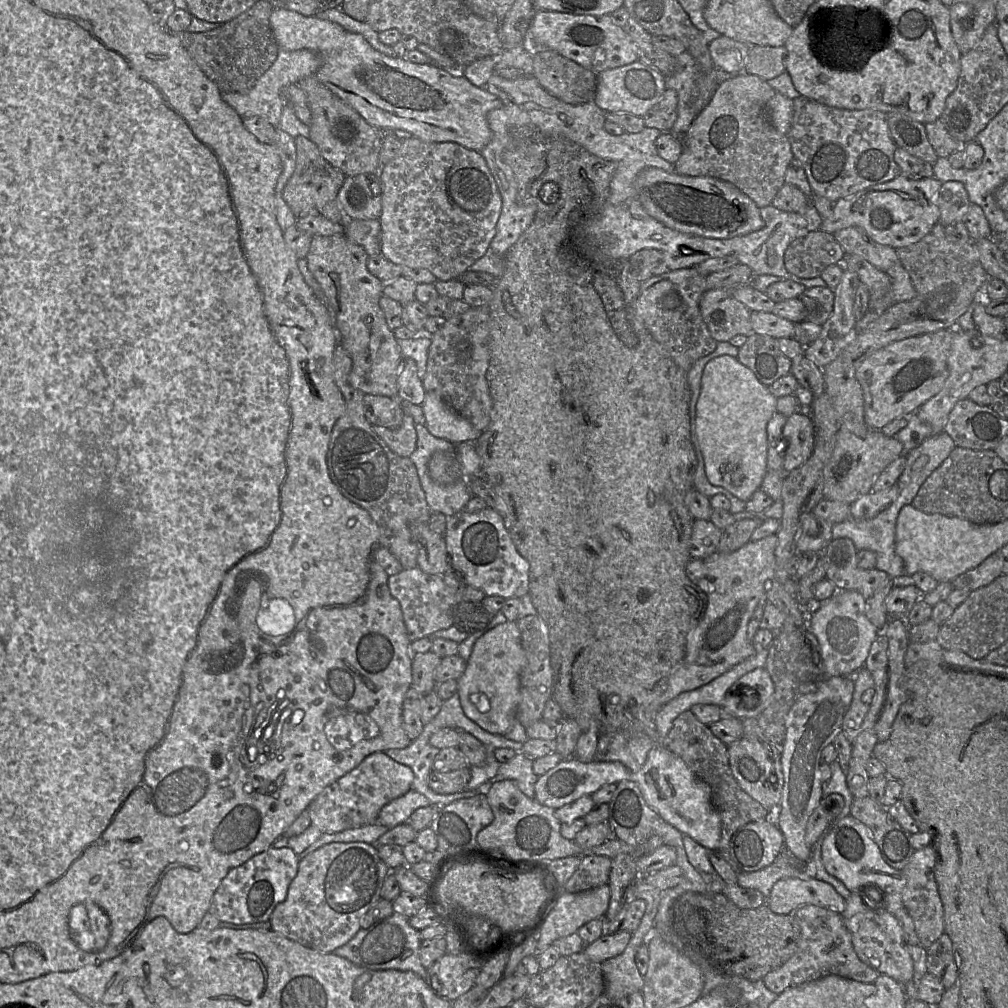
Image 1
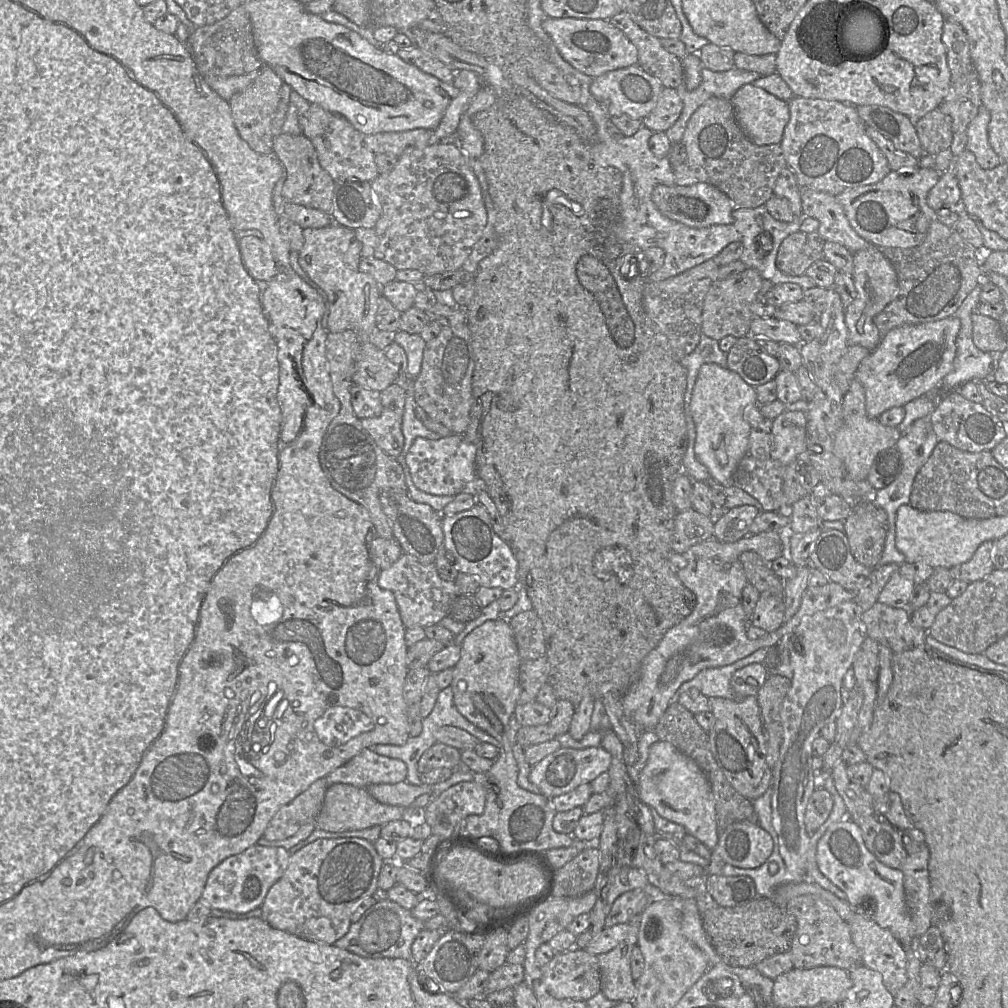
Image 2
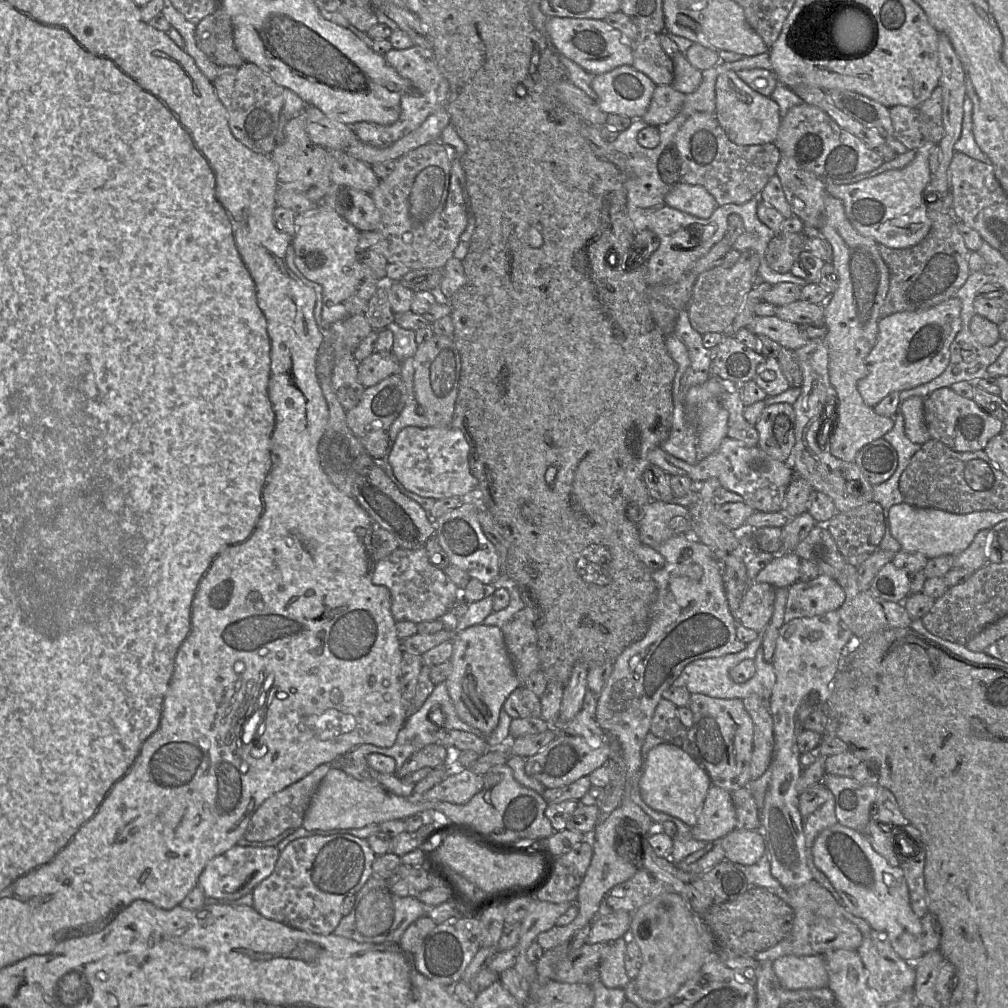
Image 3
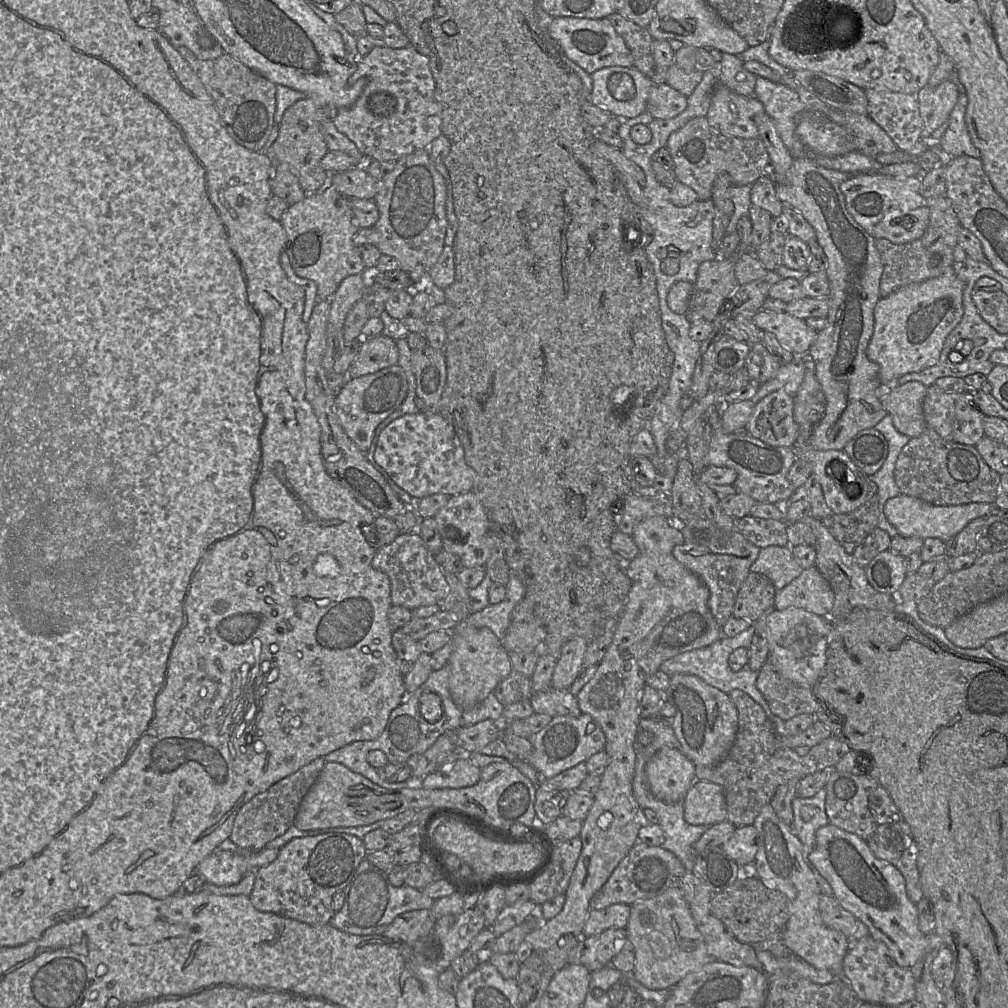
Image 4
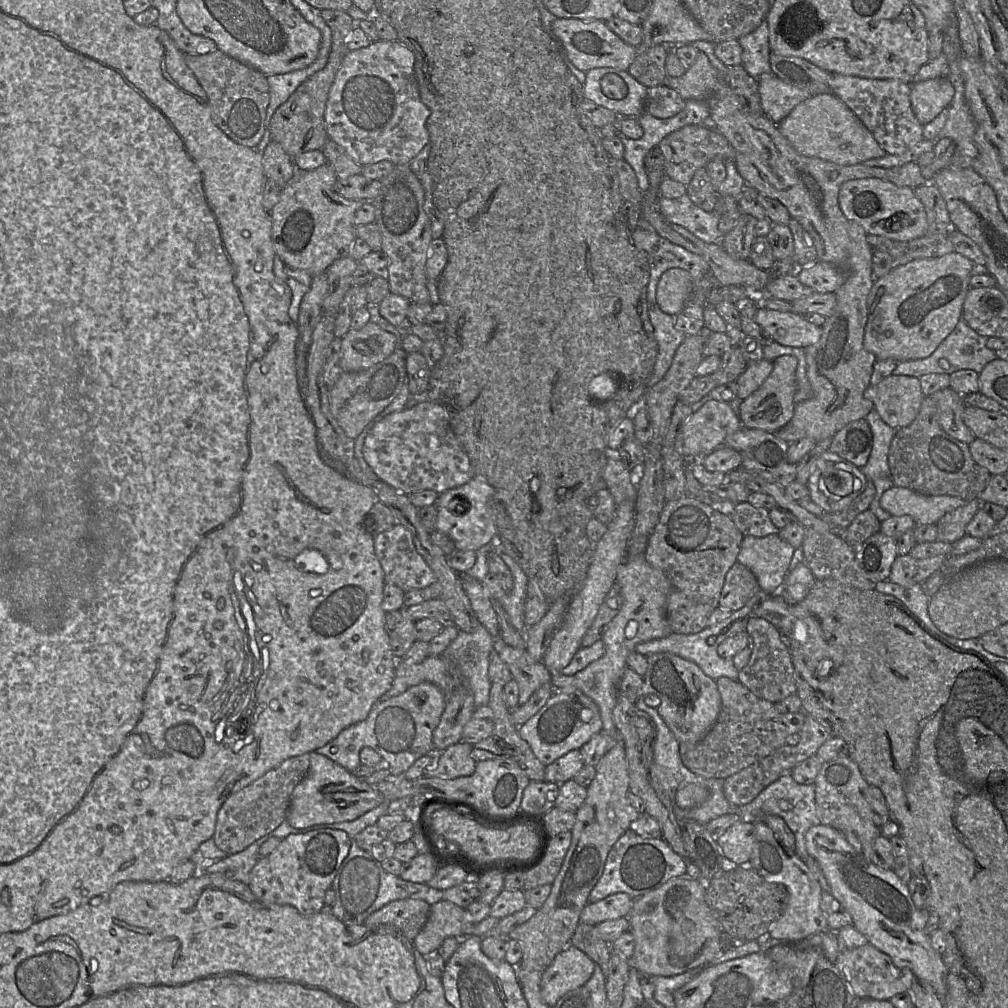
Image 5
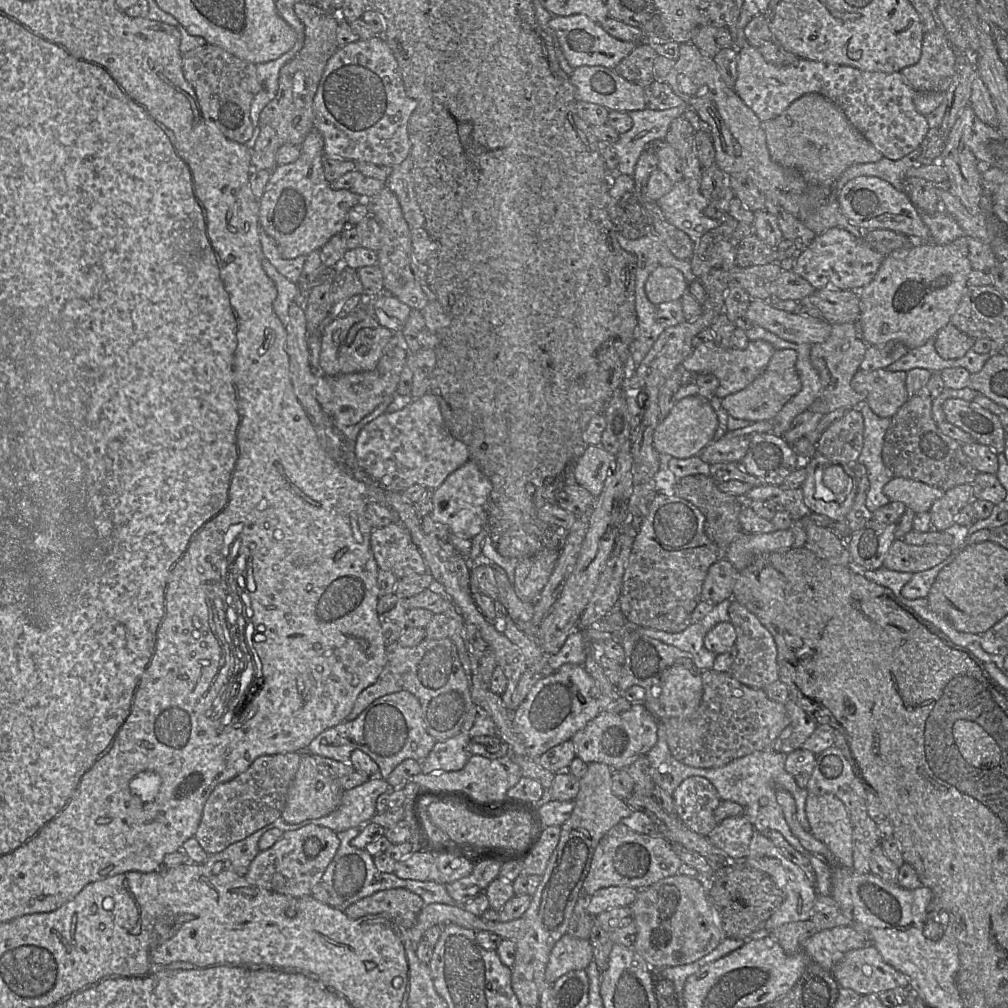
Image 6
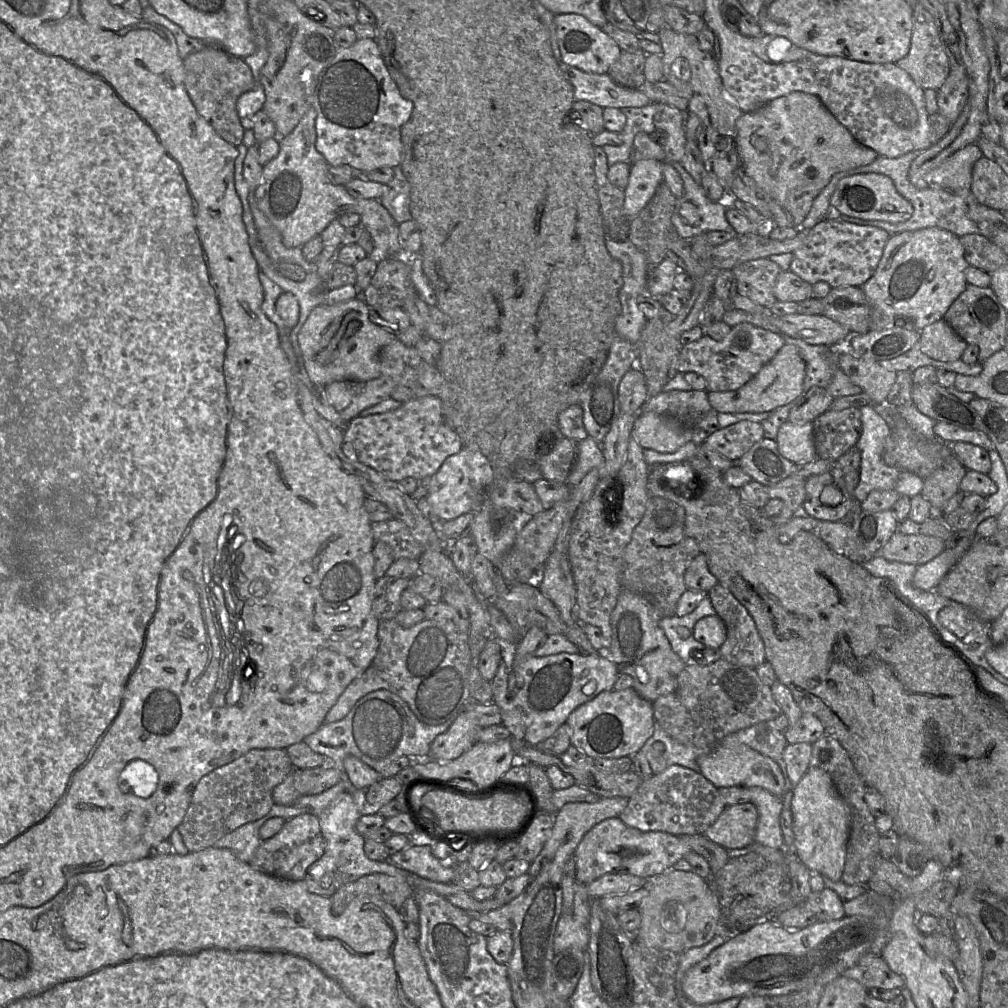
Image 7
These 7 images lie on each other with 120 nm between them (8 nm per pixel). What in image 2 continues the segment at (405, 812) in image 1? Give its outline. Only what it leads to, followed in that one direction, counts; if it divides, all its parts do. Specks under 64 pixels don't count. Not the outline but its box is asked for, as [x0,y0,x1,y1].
[367,781,432,810]

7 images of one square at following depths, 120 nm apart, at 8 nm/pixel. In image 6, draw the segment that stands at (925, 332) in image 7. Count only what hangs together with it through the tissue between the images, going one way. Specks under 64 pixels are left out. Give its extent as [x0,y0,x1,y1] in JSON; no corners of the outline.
[934,322,975,359]

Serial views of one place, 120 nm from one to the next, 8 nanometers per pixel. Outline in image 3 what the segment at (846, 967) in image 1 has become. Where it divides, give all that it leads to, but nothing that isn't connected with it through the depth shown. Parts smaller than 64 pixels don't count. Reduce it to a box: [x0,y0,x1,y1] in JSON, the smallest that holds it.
[755,881,863,962]

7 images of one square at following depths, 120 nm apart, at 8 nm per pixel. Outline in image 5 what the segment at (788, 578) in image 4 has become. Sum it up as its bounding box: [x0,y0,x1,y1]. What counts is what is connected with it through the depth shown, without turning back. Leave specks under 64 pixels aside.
[737,535,795,596]

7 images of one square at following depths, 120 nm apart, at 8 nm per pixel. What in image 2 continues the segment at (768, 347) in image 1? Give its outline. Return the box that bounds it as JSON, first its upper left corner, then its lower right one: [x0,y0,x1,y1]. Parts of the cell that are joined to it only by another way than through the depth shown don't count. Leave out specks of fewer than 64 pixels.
[726,335,782,387]

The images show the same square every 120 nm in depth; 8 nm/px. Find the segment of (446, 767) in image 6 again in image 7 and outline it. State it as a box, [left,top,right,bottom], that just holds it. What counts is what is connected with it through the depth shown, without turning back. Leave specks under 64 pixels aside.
[429,710,481,762]

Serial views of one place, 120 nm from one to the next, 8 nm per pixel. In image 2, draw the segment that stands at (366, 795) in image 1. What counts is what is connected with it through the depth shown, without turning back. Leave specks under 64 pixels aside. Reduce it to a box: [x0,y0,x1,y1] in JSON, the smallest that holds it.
[326,748,407,788]

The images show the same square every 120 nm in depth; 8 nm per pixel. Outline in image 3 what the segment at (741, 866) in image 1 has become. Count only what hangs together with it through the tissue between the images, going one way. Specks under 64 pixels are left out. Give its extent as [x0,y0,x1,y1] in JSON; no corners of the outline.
[722,829,766,865]

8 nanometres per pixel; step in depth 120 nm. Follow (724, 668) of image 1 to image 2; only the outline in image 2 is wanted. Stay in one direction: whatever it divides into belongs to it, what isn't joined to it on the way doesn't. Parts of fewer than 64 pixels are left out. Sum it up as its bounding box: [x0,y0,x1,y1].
[622,532,854,731]

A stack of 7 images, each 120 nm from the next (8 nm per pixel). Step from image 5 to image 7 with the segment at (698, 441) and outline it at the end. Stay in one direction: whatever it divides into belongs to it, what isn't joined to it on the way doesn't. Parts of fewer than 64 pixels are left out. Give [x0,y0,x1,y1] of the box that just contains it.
[631,412,694,453]

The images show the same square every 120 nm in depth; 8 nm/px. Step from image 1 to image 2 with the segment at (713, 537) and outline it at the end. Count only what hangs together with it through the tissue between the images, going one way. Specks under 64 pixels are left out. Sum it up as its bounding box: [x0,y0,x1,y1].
[671,509,714,554]

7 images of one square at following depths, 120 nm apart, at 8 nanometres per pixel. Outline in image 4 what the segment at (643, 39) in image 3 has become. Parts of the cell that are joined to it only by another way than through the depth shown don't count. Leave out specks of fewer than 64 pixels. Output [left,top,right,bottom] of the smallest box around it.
[606,13,655,78]

